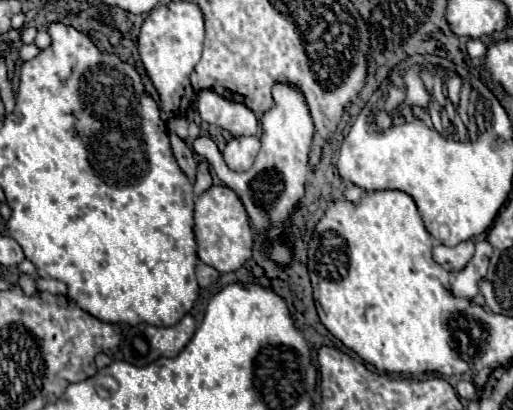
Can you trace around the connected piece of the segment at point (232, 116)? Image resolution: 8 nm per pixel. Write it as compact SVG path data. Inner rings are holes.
M200 91L196 111L202 121L222 127L232 135L258 135L256 115L242 103L228 101L214 91Z

